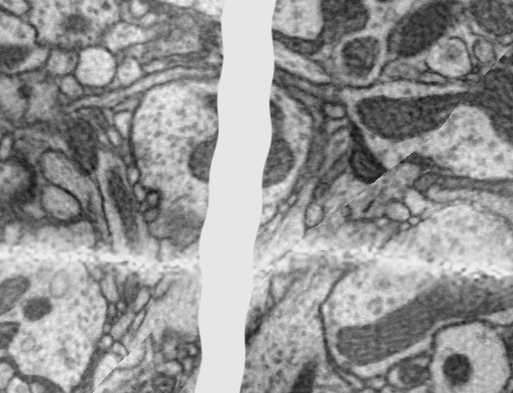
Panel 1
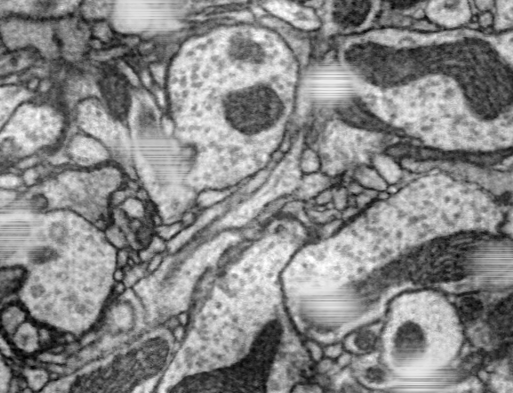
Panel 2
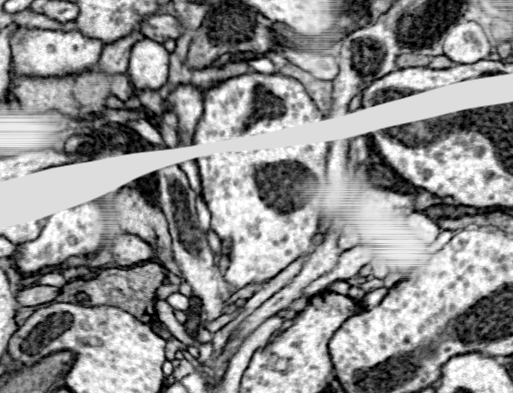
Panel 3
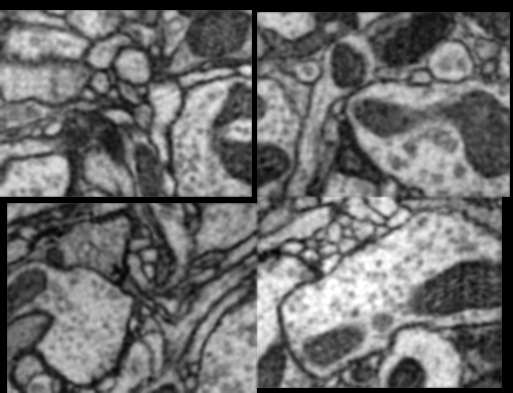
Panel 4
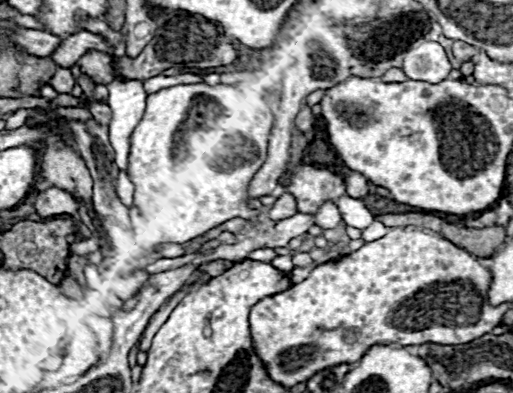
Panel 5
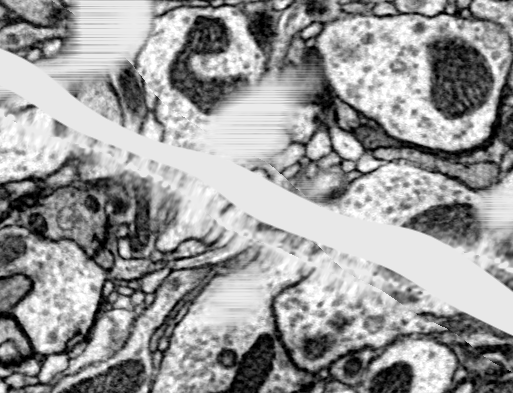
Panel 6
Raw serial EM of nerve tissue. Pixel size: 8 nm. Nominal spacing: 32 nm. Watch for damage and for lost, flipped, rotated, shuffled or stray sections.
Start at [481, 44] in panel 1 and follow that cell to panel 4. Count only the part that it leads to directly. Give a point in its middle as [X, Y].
[488, 51]

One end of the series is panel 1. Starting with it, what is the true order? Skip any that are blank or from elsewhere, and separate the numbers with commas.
1, 2, 3, 4, 5, 6

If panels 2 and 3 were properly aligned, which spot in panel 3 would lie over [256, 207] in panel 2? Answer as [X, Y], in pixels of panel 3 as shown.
[299, 289]

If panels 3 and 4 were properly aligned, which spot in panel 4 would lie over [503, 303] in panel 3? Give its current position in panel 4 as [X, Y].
[456, 281]

